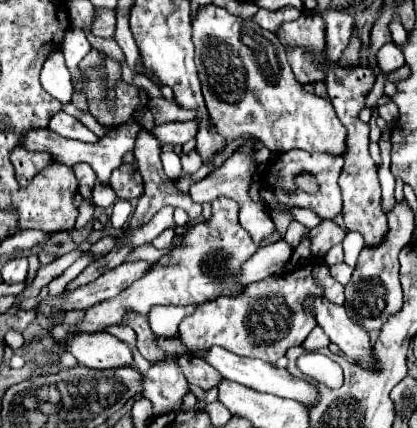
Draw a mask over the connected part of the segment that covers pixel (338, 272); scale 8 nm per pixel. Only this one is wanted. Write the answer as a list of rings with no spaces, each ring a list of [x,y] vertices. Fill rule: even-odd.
[[[345,263],[336,264],[333,267],[333,277],[343,286],[350,281],[354,268]]]

